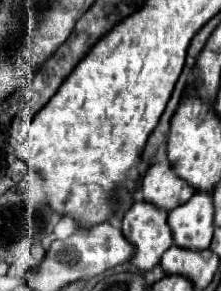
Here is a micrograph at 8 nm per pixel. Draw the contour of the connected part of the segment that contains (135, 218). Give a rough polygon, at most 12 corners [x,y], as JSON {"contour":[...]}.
{"contour":[[137,199],[123,215],[129,263],[151,271],[173,245],[167,211]]}

